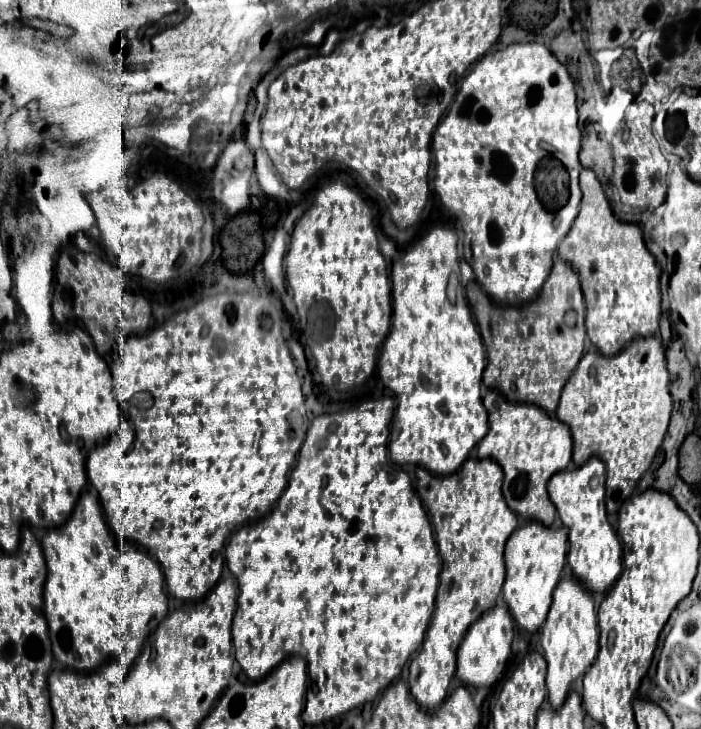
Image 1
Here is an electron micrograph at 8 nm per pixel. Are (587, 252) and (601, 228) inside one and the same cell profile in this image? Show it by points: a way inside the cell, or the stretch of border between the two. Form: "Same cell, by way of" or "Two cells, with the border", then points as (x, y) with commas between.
Same cell, by way of (591, 239)

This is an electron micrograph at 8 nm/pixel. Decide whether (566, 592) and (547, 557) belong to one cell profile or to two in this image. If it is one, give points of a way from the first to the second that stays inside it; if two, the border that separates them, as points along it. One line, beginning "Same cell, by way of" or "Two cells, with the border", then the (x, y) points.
Two cells, with the border (538, 635), (545, 624), (553, 600), (553, 593), (565, 574)

